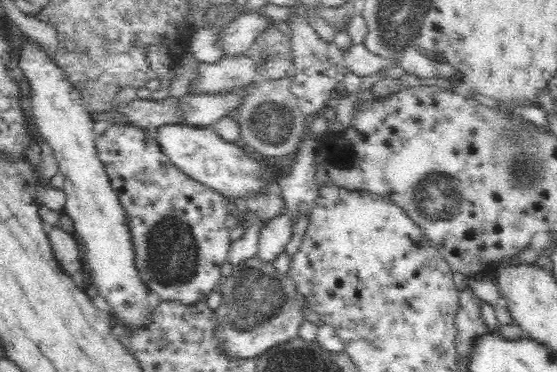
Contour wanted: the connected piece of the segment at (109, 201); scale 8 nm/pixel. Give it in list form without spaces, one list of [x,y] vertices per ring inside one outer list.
[[[18,32],[18,68],[28,80],[32,116],[36,120],[40,137],[46,139],[54,149],[59,171],[64,175],[66,206],[64,211],[71,219],[76,236],[81,239],[82,258],[85,260],[91,280],[121,321],[142,325],[150,310],[146,301],[148,290],[140,282],[133,263],[133,252],[127,235],[122,207],[104,173],[102,162],[98,160],[92,115],[82,100],[82,93],[70,79],[68,71],[60,66],[52,52],[34,38]]]

